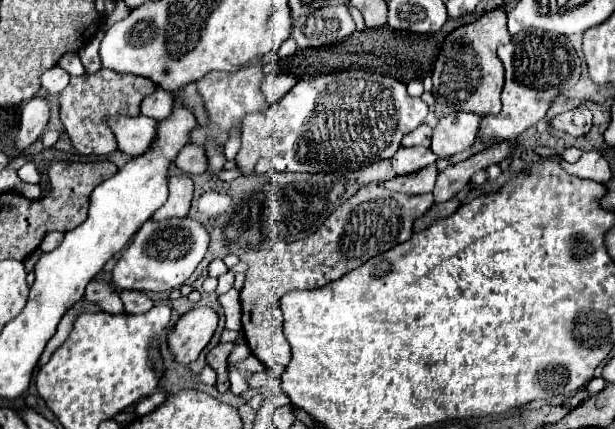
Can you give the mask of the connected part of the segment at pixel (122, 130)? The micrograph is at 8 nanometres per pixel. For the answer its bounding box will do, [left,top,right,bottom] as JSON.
[108,116,158,156]

